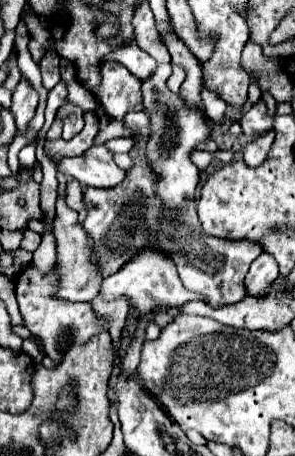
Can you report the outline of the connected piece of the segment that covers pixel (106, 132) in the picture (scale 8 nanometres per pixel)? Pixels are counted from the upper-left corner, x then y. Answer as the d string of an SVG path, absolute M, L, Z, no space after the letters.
M110 118L110 121L100 121L99 133L94 145L103 144L116 137L132 137L133 134L133 131L122 122Z

